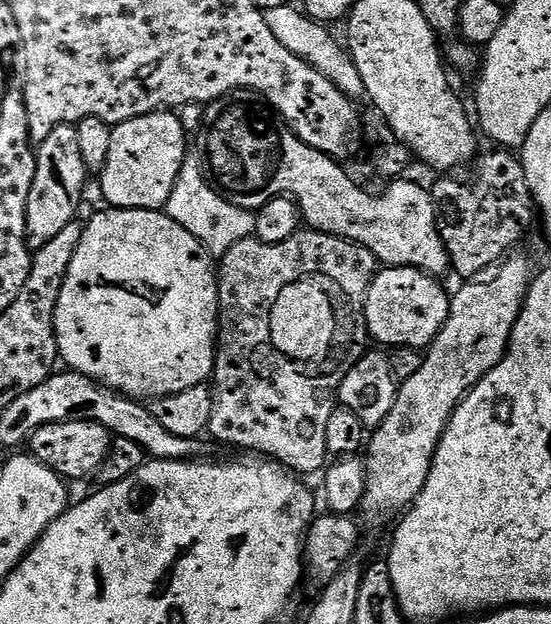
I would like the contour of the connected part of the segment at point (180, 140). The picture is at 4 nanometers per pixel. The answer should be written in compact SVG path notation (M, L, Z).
M169 109L152 111L149 115L128 119L111 130L111 149L99 173L101 198L110 208L123 211L159 211L168 204L181 167L187 162L185 155L185 127Z

